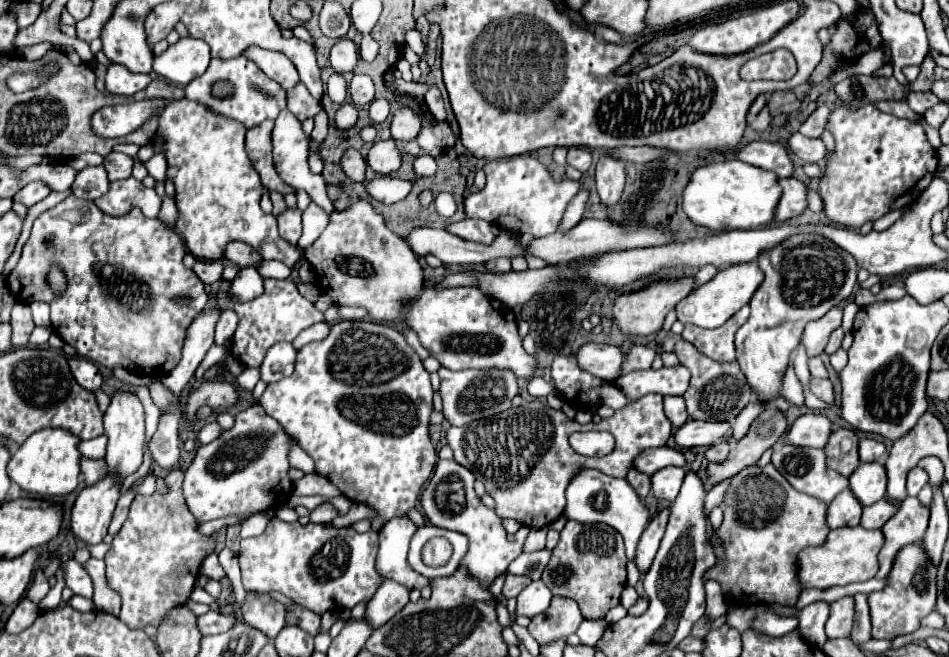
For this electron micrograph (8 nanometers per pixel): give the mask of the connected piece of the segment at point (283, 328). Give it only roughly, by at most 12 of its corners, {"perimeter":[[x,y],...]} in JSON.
{"perimeter":[[264,278],[248,302],[222,280],[220,310],[240,318],[230,354],[262,364],[324,314],[290,280]]}

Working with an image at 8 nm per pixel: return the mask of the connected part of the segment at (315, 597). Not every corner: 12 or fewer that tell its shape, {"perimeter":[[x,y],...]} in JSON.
{"perimeter":[[282,522],[240,544],[244,588],[316,612],[380,588],[378,532]]}

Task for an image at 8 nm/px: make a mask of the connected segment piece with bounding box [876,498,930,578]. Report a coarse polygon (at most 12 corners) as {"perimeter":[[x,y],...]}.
{"perimeter":[[906,498],[882,526],[876,578],[888,576],[900,546],[922,540],[930,510]]}

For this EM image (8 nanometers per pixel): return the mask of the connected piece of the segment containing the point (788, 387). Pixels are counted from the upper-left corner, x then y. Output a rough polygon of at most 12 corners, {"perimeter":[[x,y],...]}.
{"perimeter":[[792,362],[782,380],[782,398],[790,404],[802,406],[804,394]]}

